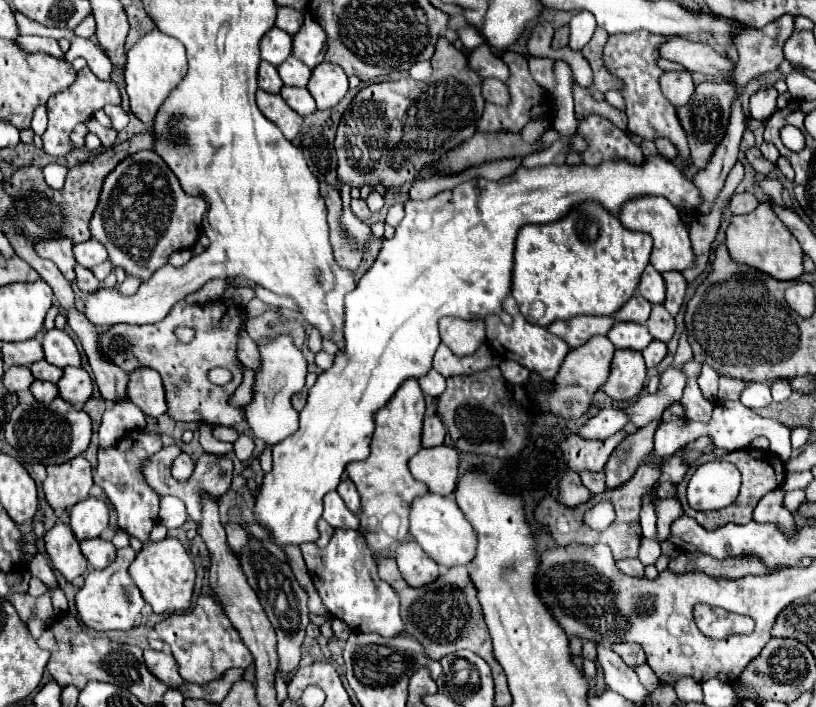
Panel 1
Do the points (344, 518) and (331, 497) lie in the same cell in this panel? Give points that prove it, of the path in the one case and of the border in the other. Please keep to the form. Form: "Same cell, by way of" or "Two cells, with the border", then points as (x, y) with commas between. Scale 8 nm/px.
Same cell, by way of (339, 507)

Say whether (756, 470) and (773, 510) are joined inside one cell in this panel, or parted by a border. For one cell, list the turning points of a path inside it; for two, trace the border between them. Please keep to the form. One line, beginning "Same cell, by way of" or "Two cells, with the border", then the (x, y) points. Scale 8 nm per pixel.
Two cells, with the border (753, 519), (753, 513), (756, 509), (756, 506), (758, 505), (758, 502), (766, 494), (769, 494), (770, 492), (773, 492), (774, 490), (781, 488)

